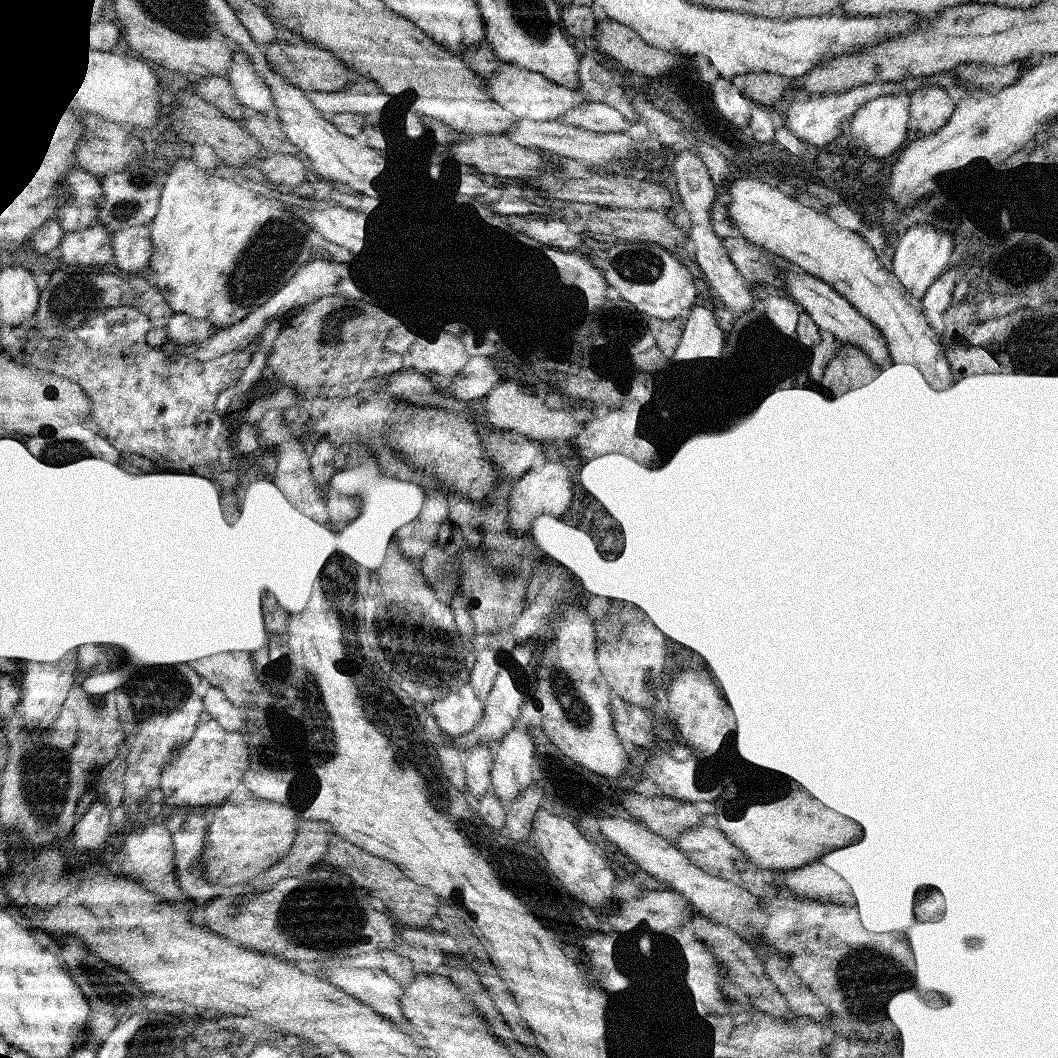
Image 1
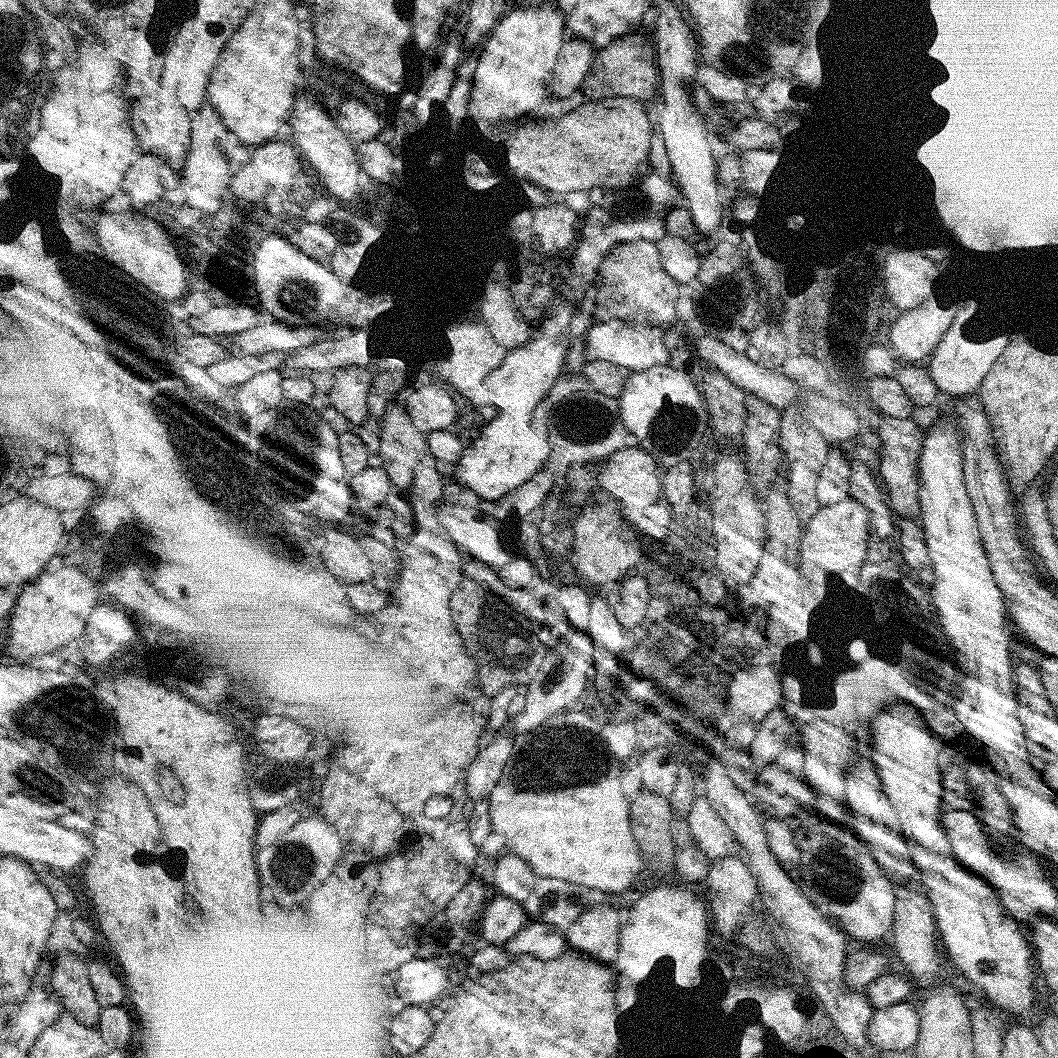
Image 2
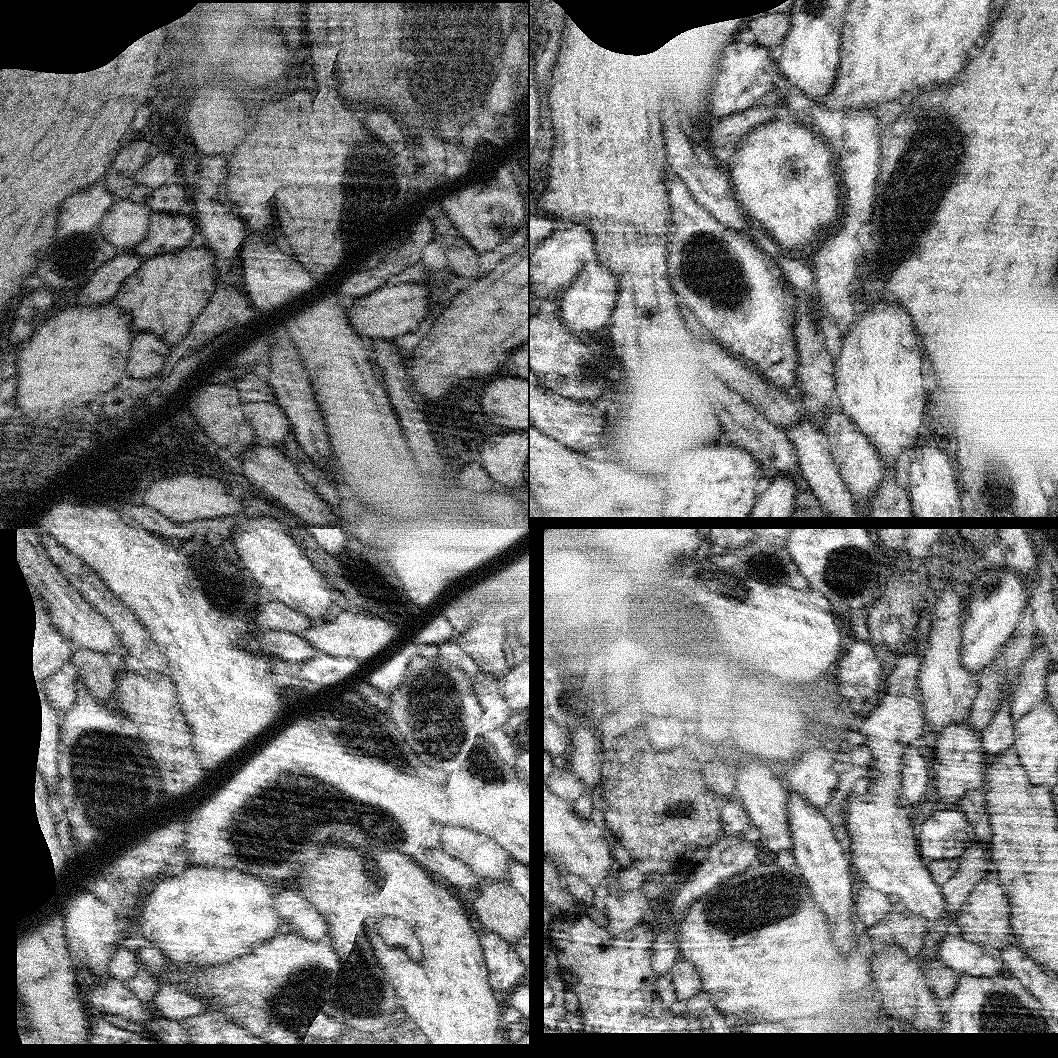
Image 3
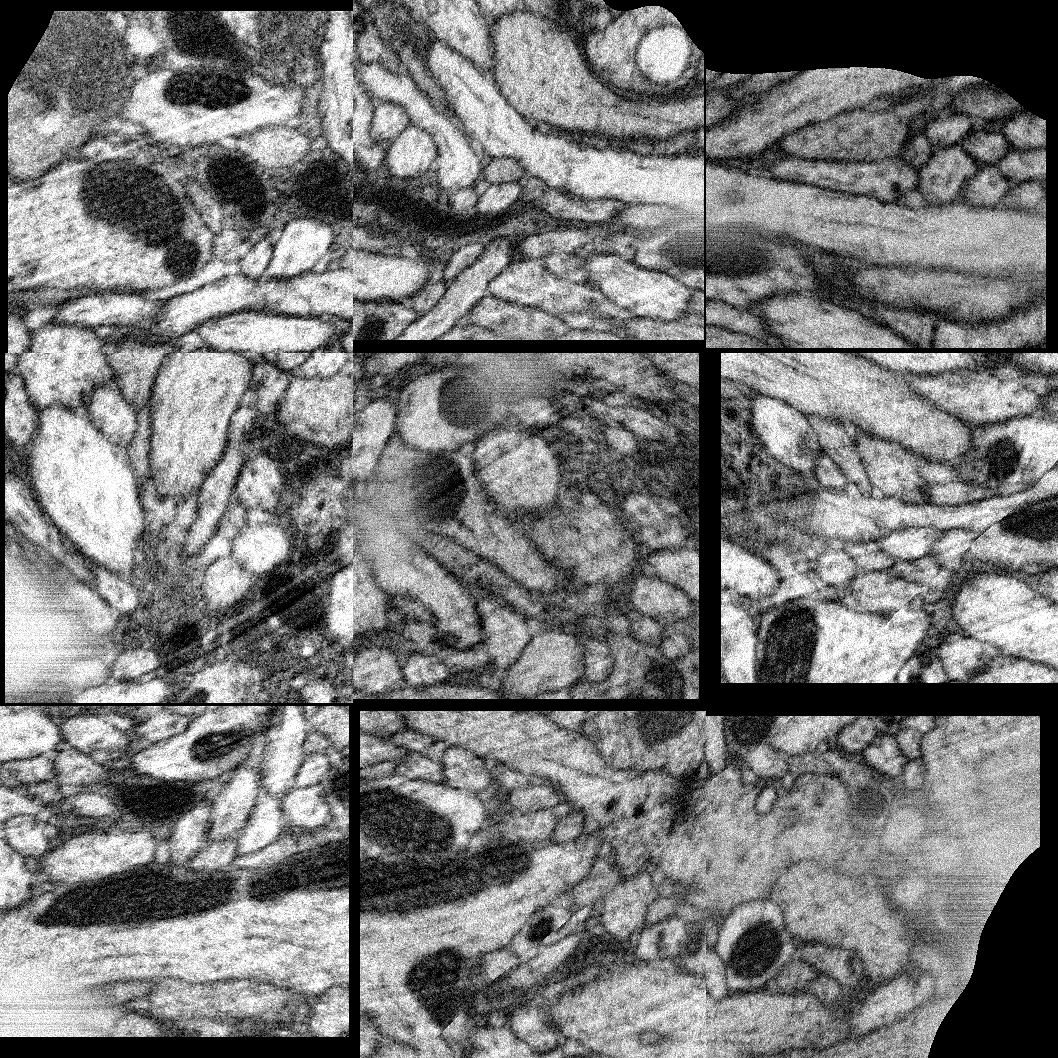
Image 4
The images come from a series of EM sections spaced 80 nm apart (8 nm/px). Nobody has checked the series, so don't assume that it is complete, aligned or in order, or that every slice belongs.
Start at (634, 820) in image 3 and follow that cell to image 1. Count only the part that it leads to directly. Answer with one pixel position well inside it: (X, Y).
(332, 342)

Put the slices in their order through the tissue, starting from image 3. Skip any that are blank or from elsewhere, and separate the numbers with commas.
3, 1, 4, 2

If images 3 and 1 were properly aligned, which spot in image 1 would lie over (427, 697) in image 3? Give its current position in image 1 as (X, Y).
(421, 661)

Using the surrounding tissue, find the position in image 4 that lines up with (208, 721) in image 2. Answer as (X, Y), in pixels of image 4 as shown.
(625, 982)

